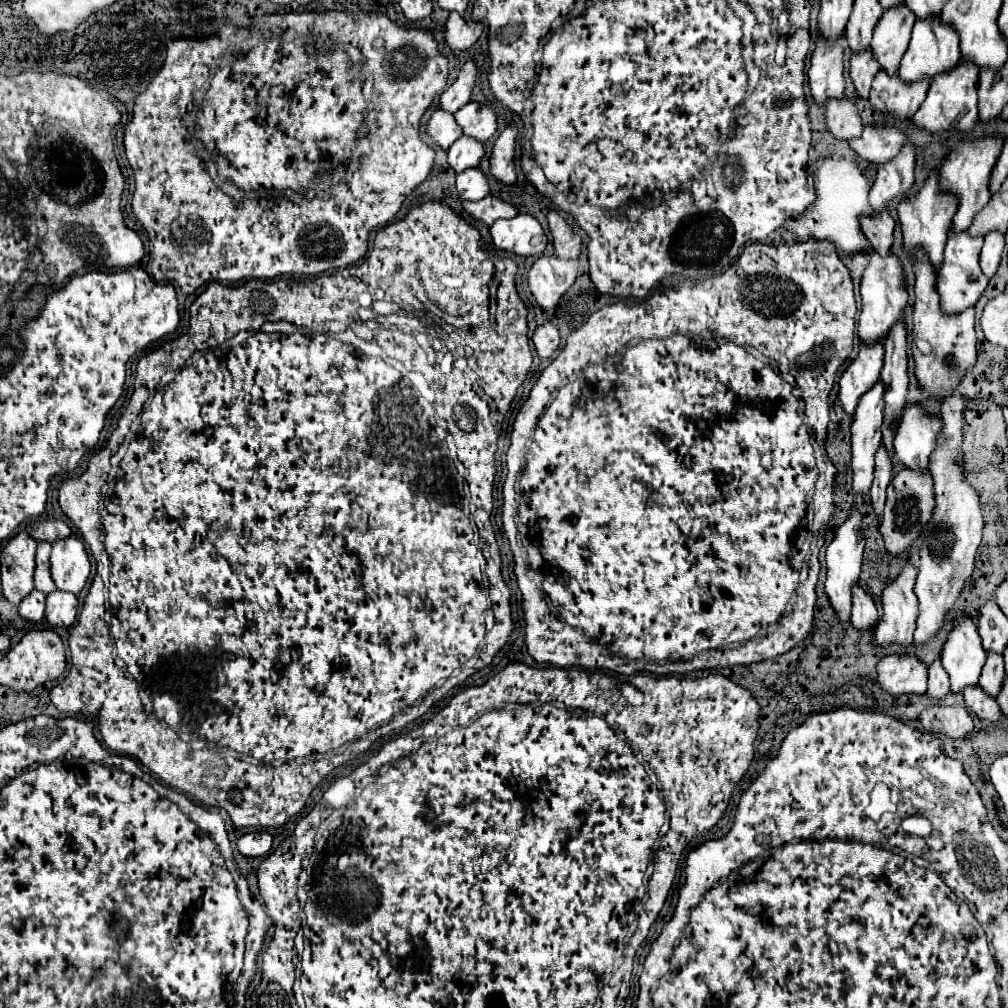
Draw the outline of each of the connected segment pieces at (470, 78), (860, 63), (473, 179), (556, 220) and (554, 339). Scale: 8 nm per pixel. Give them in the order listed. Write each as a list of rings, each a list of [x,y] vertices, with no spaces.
[[[467,62],[461,68],[459,78],[441,94],[439,108],[449,112],[449,114],[455,114],[459,108],[463,108],[471,100],[471,90],[473,90],[473,84],[475,84],[475,74],[477,74],[475,64]]]
[[[869,52],[869,56],[851,56],[851,68],[849,68],[849,76],[855,84],[857,96],[863,100],[869,100],[869,92],[871,92],[871,84],[877,76],[879,68],[877,62],[873,60],[873,54]]]
[[[469,168],[457,174],[457,192],[463,202],[485,198],[489,194],[489,186],[483,172],[479,168]]]
[[[551,210],[547,214],[547,222],[553,236],[555,256],[561,260],[575,260],[581,250],[581,238],[569,228],[569,224],[561,218],[557,210]]]
[[[551,322],[539,326],[533,334],[533,344],[537,348],[539,358],[549,360],[553,356],[553,352],[559,348],[559,330]]]

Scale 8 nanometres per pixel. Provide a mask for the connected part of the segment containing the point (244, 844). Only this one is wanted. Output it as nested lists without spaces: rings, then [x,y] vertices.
[[[265,830],[249,832],[237,840],[239,852],[247,858],[263,858],[265,854],[269,854],[271,846],[273,846],[273,838]]]

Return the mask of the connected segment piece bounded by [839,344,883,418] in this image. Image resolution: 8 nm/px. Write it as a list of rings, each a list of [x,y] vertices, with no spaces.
[[[861,344],[861,350],[857,358],[851,362],[851,366],[841,374],[839,380],[839,402],[843,412],[853,418],[857,404],[865,392],[869,392],[879,382],[879,372],[883,368],[883,346],[877,344],[873,348],[865,348]]]

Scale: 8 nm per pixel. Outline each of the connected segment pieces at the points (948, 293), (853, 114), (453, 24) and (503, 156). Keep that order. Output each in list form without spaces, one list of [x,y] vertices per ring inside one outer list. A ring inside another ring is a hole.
[[[949,232],[949,240],[945,246],[945,260],[943,260],[943,268],[939,270],[939,282],[937,282],[937,292],[939,292],[939,302],[941,302],[941,310],[947,316],[965,312],[967,308],[973,308],[977,304],[977,300],[981,298],[983,290],[987,288],[987,280],[985,276],[981,276],[981,268],[979,268],[979,252],[981,252],[981,240],[973,240],[967,232],[963,232],[961,236],[953,236]]]
[[[843,98],[839,104],[827,104],[825,108],[825,126],[827,132],[837,140],[853,140],[861,136],[863,124],[857,114],[857,108],[851,100]]]
[[[451,12],[445,26],[445,42],[451,52],[459,54],[477,42],[477,38],[481,36],[481,30],[483,30],[481,22],[465,20],[461,14]]]
[[[515,126],[505,128],[501,132],[501,136],[495,140],[493,152],[489,158],[491,176],[499,184],[505,184],[505,186],[513,186],[517,180],[515,162],[513,162],[513,158],[515,158],[515,134],[517,134]]]

